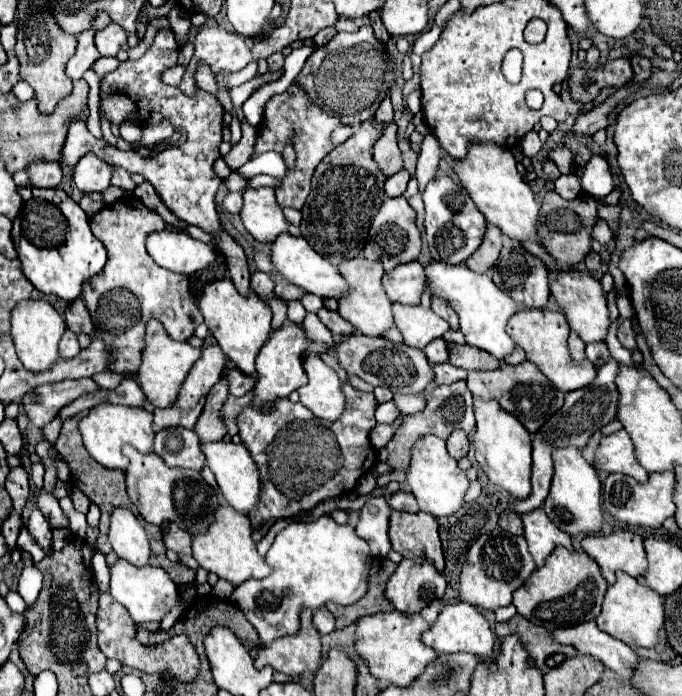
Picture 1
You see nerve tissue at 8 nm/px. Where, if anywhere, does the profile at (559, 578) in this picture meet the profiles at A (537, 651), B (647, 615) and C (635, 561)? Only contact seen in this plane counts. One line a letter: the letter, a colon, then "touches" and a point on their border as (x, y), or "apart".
A: touches (533, 623)
B: touches (602, 602)
C: touches (598, 566)

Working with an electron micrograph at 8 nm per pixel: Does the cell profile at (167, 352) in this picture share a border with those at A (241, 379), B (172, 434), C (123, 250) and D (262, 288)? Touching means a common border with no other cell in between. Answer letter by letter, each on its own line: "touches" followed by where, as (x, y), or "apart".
A: apart
B: apart
C: touches (144, 339)
D: apart

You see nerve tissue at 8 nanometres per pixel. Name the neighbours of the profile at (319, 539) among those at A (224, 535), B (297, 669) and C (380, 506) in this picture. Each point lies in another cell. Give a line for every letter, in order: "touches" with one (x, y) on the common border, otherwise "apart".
A: touches (261, 577)
B: touches (289, 634)
C: touches (366, 542)

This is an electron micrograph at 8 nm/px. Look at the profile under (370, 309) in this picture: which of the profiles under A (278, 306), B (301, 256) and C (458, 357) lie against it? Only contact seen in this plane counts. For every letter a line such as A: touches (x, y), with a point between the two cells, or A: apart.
A: apart
B: touches (345, 280)
C: apart

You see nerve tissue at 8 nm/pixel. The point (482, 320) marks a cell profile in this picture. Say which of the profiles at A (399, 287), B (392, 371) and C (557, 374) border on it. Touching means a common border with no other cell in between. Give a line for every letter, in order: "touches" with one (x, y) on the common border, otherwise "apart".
A: touches (423, 276)
B: apart
C: touches (506, 326)

